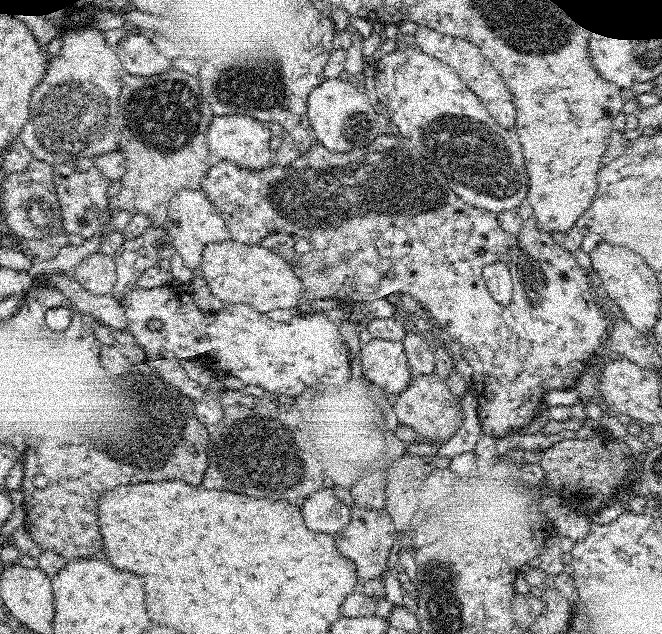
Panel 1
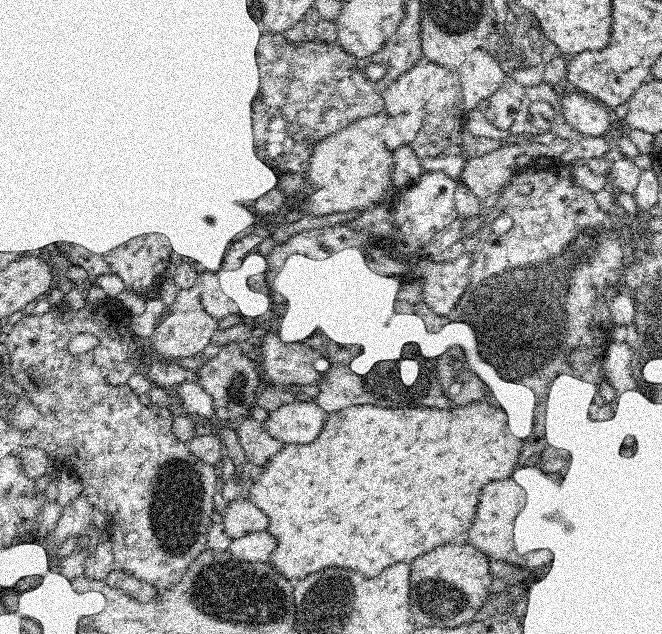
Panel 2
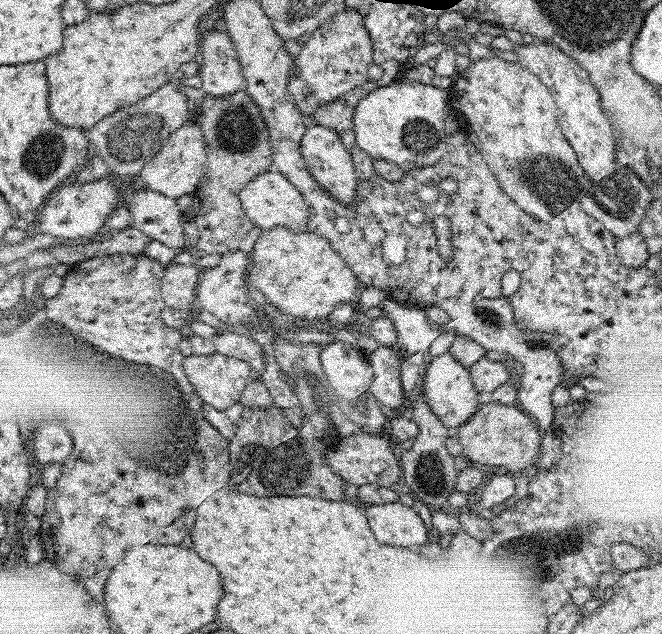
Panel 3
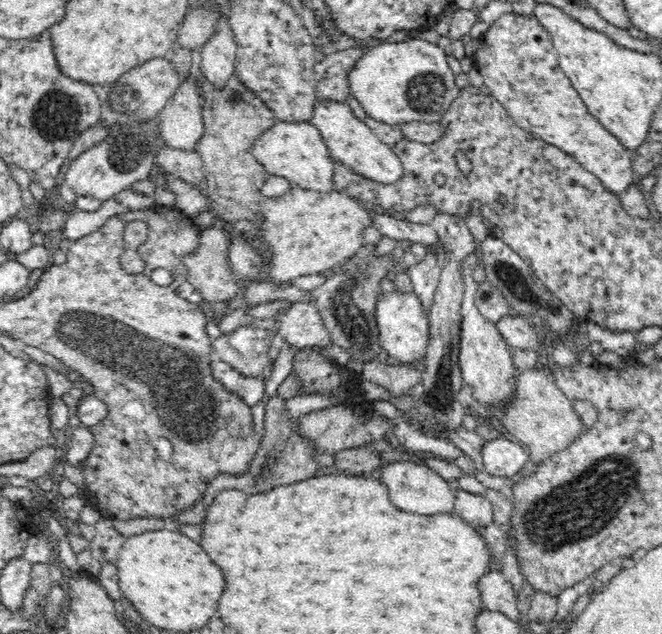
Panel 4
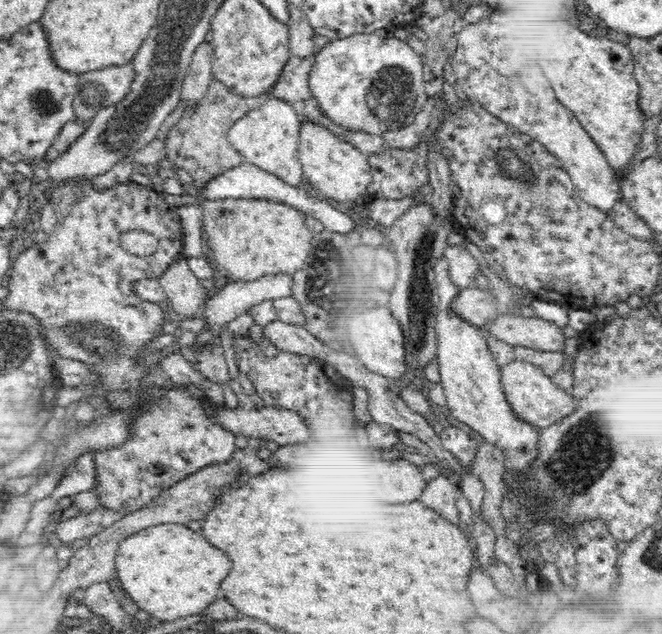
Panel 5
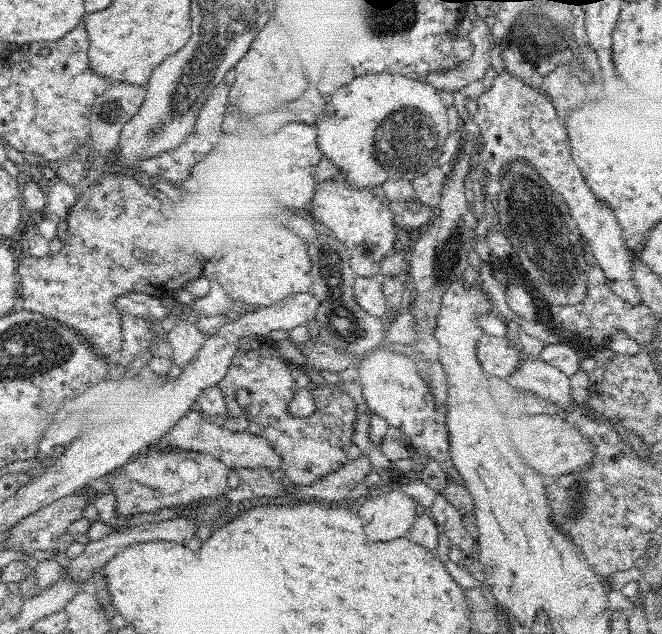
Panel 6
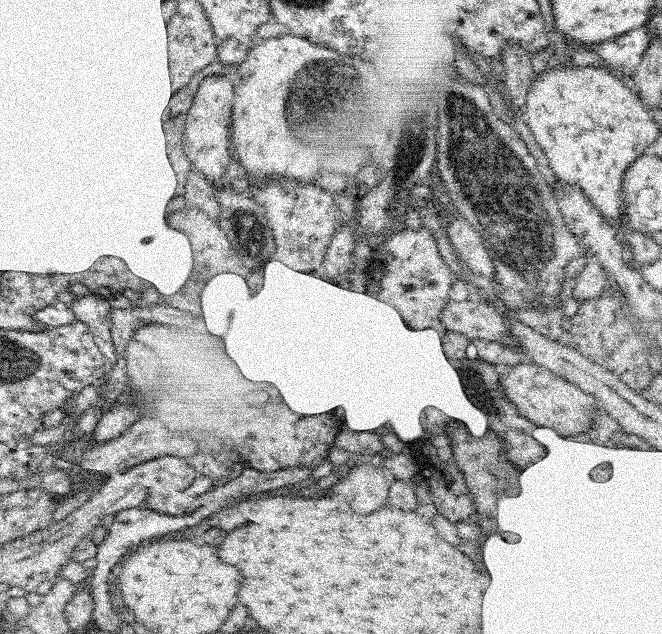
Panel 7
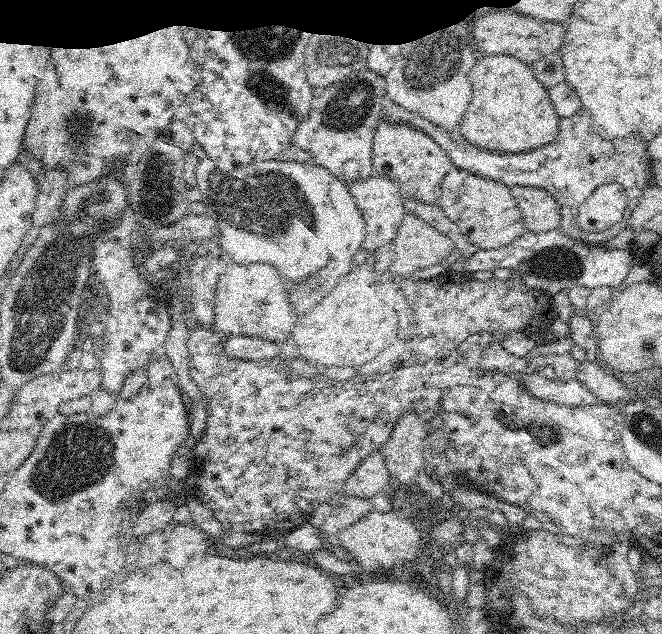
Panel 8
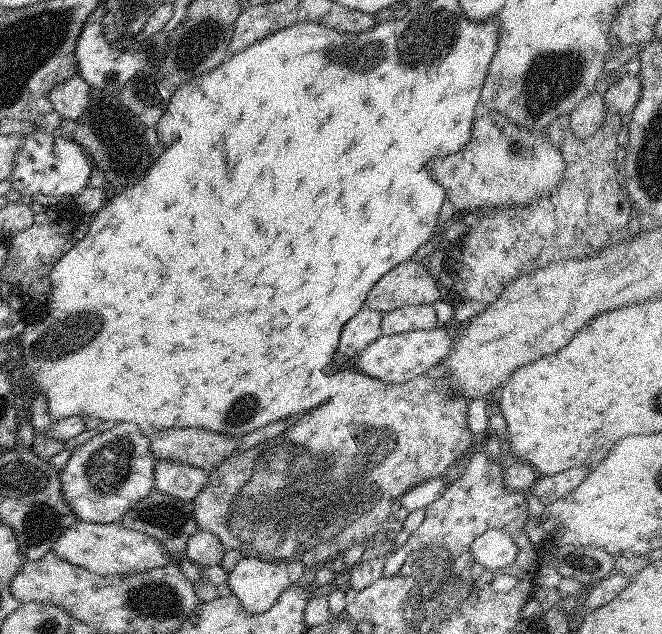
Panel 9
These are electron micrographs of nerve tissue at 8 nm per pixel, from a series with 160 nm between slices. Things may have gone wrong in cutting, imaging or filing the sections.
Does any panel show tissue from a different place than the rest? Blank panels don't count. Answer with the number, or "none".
9

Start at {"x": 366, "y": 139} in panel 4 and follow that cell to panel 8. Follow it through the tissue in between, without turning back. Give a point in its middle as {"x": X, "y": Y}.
{"x": 248, "y": 302}

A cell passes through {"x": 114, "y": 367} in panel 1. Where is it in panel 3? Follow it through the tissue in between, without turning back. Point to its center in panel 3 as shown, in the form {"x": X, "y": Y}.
{"x": 219, "y": 380}

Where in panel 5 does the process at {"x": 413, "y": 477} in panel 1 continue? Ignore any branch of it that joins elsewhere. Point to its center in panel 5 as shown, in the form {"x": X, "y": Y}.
{"x": 419, "y": 238}

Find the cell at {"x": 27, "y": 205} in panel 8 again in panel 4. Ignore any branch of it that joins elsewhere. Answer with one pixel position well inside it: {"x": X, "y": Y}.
{"x": 621, "y": 88}

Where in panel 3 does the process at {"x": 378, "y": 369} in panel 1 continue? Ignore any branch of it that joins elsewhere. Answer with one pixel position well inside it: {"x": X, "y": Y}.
{"x": 448, "y": 387}

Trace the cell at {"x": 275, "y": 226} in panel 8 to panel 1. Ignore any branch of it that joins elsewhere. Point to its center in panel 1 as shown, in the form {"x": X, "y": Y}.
{"x": 344, "y": 119}

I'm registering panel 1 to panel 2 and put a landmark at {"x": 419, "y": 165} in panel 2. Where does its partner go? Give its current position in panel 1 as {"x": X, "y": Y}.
{"x": 165, "y": 271}

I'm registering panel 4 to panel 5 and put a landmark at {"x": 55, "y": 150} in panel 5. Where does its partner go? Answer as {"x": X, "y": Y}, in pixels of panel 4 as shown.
{"x": 74, "y": 168}

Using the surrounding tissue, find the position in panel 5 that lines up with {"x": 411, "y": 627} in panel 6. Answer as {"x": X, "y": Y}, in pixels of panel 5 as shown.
{"x": 432, "y": 590}

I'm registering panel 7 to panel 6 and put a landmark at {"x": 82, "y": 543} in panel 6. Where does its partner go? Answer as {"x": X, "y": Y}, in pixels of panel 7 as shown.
{"x": 87, "y": 556}

